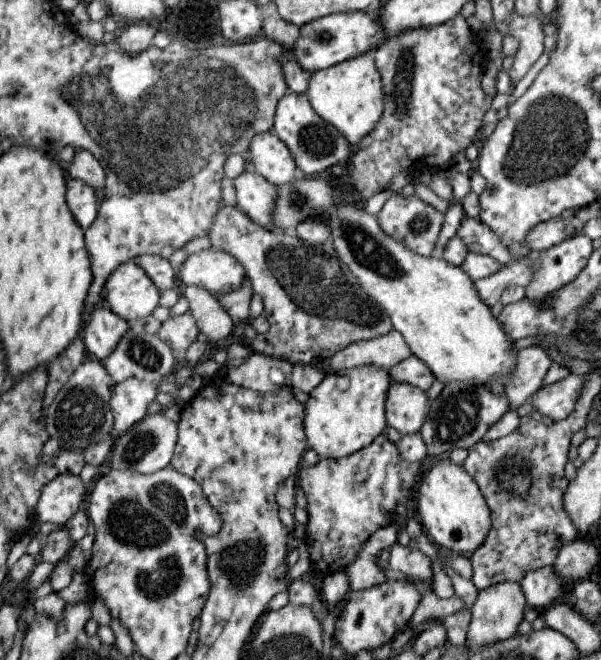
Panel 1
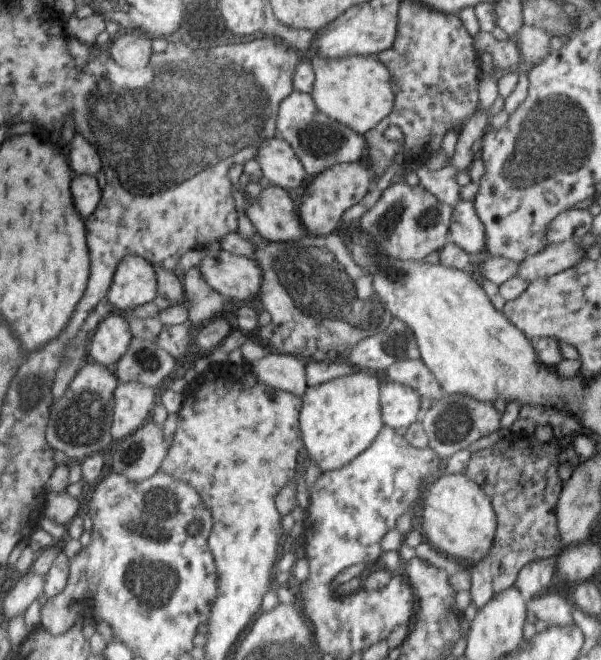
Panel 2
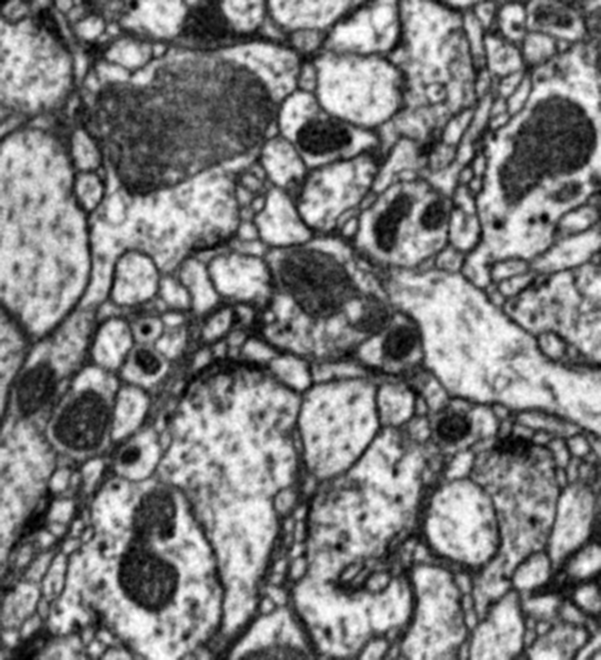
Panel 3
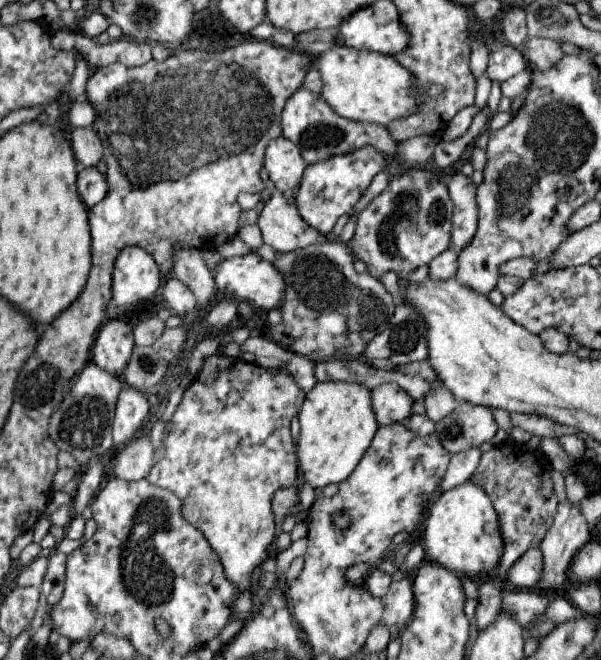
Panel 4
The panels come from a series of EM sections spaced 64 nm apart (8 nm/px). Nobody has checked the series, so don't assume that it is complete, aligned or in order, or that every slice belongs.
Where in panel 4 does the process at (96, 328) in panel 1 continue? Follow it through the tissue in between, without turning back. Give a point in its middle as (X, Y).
(114, 344)

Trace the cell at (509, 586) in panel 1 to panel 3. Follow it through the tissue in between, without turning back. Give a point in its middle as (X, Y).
(498, 642)

